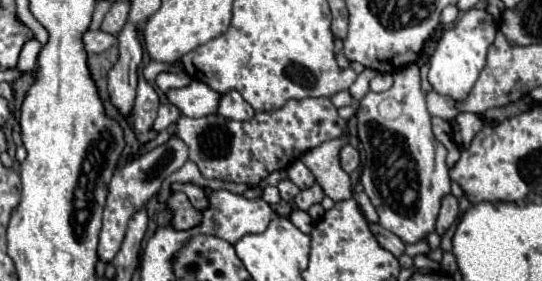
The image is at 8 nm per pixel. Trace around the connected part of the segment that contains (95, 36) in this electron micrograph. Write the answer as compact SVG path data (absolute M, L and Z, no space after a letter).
M84 32L82 34L82 44L84 44L84 50L88 56L94 56L94 54L100 54L104 50L108 50L112 44L116 42L116 38L112 34L106 34L106 32Z

